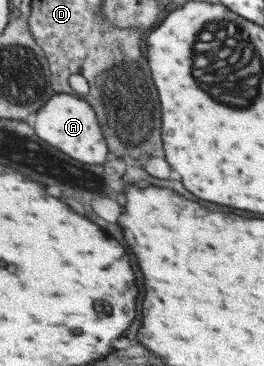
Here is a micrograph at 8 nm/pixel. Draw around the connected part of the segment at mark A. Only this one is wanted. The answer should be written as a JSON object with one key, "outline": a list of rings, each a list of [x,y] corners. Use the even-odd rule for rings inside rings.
{"outline":[[[59,93],[53,95],[39,111],[34,112],[35,119],[33,119],[33,131],[35,135],[49,143],[51,147],[63,151],[65,155],[73,157],[76,161],[83,161],[83,163],[104,163],[108,149],[105,147],[106,143],[99,129],[95,115],[91,111],[91,107],[77,99],[71,97],[71,94]]]}

